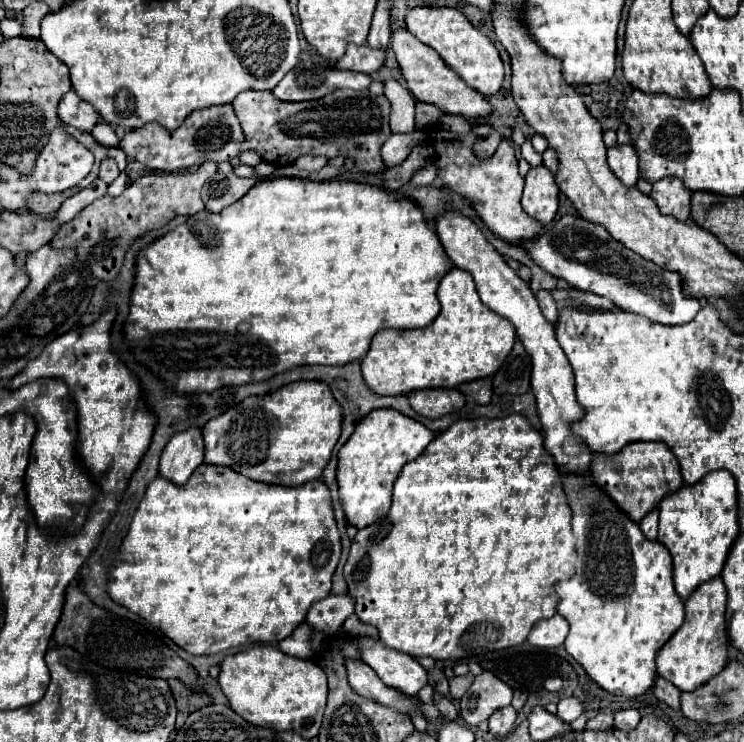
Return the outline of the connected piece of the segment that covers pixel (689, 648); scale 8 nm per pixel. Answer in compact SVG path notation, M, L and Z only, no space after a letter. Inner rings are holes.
M714 578L710 582L700 584L690 598L684 600L686 616L678 632L658 650L656 656L656 670L662 678L672 682L682 692L692 692L692 688L698 688L706 680L710 680L714 674L718 674L728 660L726 646L728 646L728 634L726 634L726 588L722 584L722 578Z

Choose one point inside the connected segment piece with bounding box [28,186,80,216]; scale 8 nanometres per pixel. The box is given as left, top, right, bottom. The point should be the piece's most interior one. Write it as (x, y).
(44, 205)

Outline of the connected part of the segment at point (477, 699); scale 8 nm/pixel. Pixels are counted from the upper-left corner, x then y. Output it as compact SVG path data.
M482 672L460 700L460 716L468 726L478 726L488 720L498 708L512 702L512 688L496 678L492 672Z

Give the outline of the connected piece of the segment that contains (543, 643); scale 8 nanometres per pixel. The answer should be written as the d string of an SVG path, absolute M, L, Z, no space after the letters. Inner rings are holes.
M554 614L552 618L546 618L532 628L532 632L528 634L528 644L540 646L540 648L556 648L564 644L566 634L568 634L566 618L560 614Z

